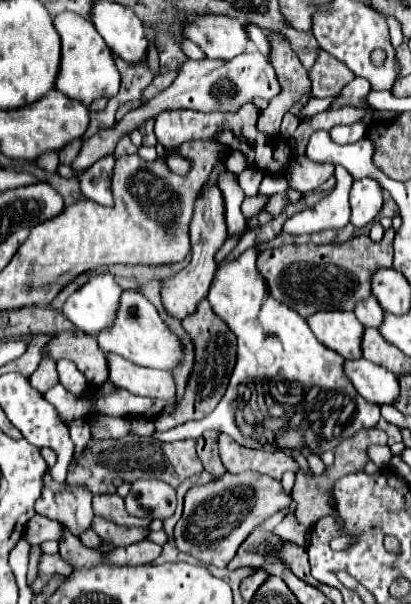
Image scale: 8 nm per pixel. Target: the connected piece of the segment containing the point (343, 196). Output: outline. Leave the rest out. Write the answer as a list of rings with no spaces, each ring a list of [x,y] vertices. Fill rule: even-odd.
[[[335,167],[335,179],[337,179],[335,189],[327,193],[315,207],[293,215],[283,225],[283,231],[289,231],[291,235],[299,235],[299,233],[315,233],[323,229],[345,227],[351,215],[349,189],[351,189],[353,177],[343,167]]]

